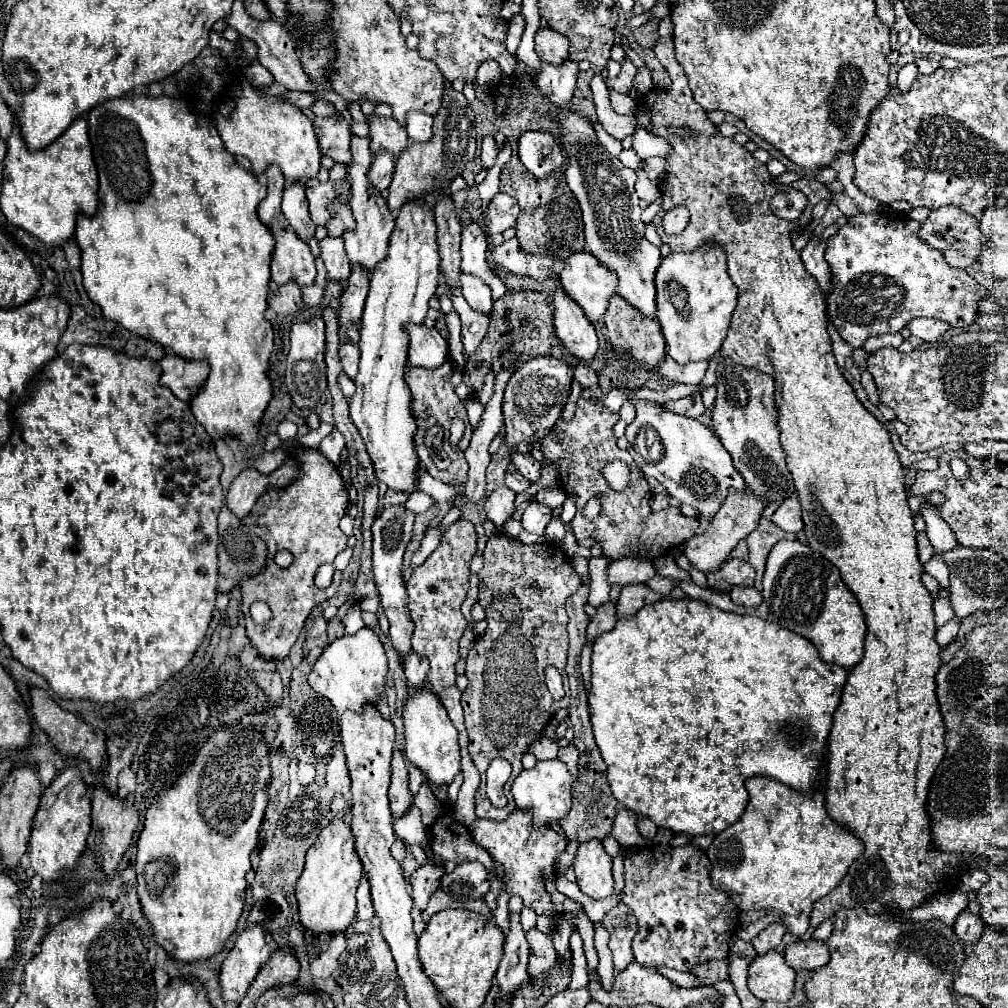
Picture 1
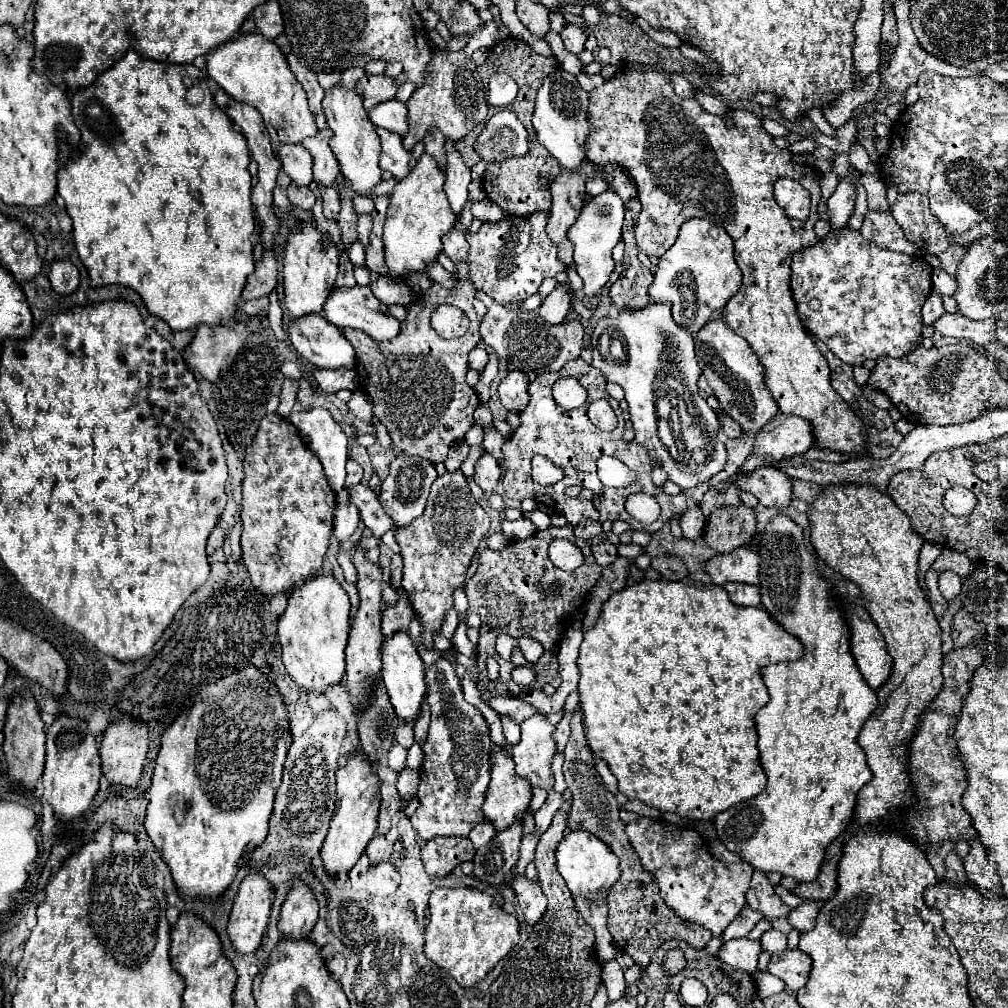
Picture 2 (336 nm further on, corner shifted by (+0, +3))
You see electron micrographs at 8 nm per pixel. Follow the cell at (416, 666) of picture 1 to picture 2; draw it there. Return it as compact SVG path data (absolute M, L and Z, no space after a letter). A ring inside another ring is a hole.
M403 595L403 597L399 597L399 601L395 605L391 605L389 609L383 611L383 621L381 621L383 635L389 639L391 635L395 635L399 631L407 631L411 617L413 617L413 607L411 607L407 595Z

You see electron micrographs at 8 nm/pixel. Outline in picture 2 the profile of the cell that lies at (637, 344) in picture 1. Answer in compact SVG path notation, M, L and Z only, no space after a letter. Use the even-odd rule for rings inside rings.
M631 199L625 203L627 213L625 213L625 225L623 225L623 241L625 241L625 257L623 257L623 273L621 277L611 285L609 297L619 309L629 309L629 311L639 311L649 305L649 295L647 287L653 281L651 271L641 265L637 259L637 243L633 235L633 225L637 221L637 215L641 211L639 199Z

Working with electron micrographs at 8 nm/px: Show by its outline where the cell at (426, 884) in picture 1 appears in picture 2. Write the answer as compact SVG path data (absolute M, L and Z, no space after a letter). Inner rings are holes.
M435 837L421 847L427 875L445 877L459 863L473 859L475 847L467 837Z

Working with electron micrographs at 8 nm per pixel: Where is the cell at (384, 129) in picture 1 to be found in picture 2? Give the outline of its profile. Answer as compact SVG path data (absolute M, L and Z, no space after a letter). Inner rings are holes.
M365 75L363 79L357 81L355 91L359 91L365 99L365 109L371 111L375 105L381 101L389 101L395 97L397 87L391 77L385 75Z

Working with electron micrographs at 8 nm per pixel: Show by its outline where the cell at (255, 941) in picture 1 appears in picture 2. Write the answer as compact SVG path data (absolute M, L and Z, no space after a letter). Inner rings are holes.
M251 873L243 879L239 885L239 893L235 897L229 925L227 925L227 935L233 943L233 949L241 955L255 953L261 945L261 939L267 933L267 923L269 923L269 913L271 913L271 903L273 903L273 887L267 883L267 879L261 873Z

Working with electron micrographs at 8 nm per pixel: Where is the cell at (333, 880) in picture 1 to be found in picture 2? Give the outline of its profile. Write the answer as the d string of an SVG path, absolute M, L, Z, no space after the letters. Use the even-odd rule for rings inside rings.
M363 753L349 757L349 763L340 767L336 773L337 809L331 819L329 833L325 837L325 843L321 847L321 859L325 865L325 871L333 877L341 875L343 869L351 869L359 857L363 855L367 843L377 831L377 813L381 803L379 793L379 779L371 769L371 763Z

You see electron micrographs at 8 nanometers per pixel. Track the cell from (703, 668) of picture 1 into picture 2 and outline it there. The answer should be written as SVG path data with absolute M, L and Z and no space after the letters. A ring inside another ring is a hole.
M691 579L683 581L639 581L629 585L617 593L613 593L601 607L601 615L593 629L583 633L581 651L577 657L579 665L579 693L581 693L581 709L585 713L585 731L587 743L591 751L607 761L611 773L619 781L619 791L627 799L639 799L649 807L657 807L659 811L671 811L681 817L689 817L695 821L711 819L725 809L757 797L765 789L765 773L757 761L757 731L753 717L757 711L769 701L767 687L761 679L761 669L775 661L795 661L803 657L803 645L785 631L767 611L761 607L739 607L731 603L727 591L717 585L705 585Z

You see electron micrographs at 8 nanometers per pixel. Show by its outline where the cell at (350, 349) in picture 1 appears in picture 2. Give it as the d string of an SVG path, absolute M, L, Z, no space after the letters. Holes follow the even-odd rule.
M317 313L315 315L305 315L301 319L295 319L289 325L289 337L291 337L293 349L305 361L309 361L311 365L315 365L319 369L355 369L355 365L357 365L355 349L347 341L343 331L339 327L331 325L329 321L325 321L325 317L321 317Z

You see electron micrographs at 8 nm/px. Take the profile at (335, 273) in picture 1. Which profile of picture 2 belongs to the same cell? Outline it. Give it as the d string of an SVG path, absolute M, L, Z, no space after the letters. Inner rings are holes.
M323 187L319 191L321 191L321 197L323 197L323 215L327 219L335 221L337 215L339 215L339 207L341 207L339 205L339 195L337 195L335 187Z

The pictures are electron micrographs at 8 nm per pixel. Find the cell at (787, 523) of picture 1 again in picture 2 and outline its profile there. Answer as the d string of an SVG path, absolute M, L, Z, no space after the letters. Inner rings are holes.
M757 469L749 477L737 473L735 485L743 491L753 493L761 505L785 509L793 501L793 483L791 477L779 469Z

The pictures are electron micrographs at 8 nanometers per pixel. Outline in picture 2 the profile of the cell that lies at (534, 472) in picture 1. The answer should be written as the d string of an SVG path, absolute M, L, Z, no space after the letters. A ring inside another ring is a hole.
M479 405L479 407L475 409L475 423L481 425L481 427L485 427L485 429L495 427L495 425L493 425L493 415L491 415L491 411L489 411L487 405Z

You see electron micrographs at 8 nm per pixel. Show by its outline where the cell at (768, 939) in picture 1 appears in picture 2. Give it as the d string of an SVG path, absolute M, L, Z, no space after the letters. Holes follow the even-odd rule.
M755 871L753 879L751 879L751 887L747 891L747 905L755 911L759 911L765 919L773 921L773 919L781 919L787 917L791 907L785 905L779 895L773 891L769 879L765 873Z

